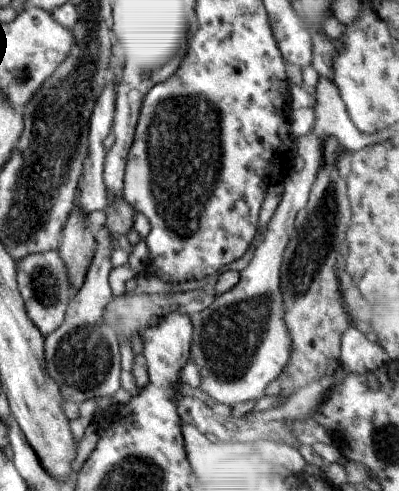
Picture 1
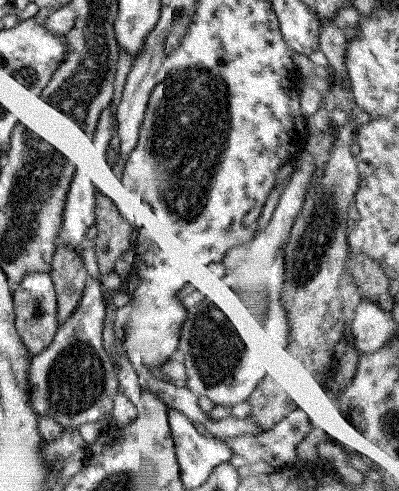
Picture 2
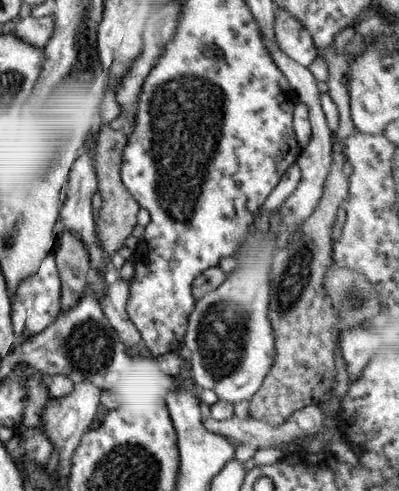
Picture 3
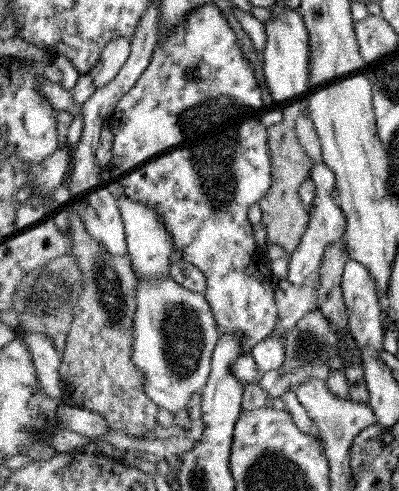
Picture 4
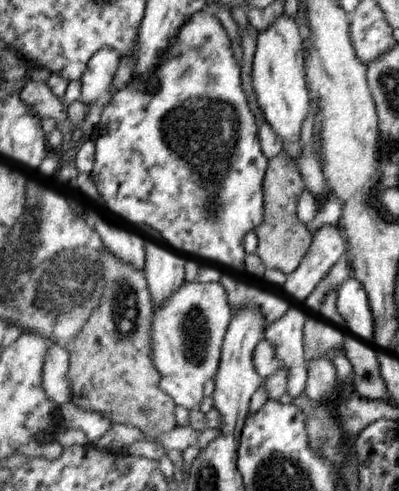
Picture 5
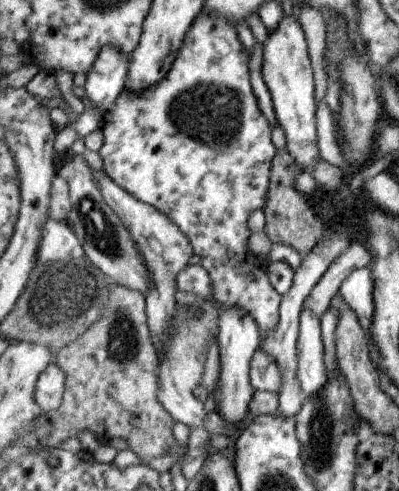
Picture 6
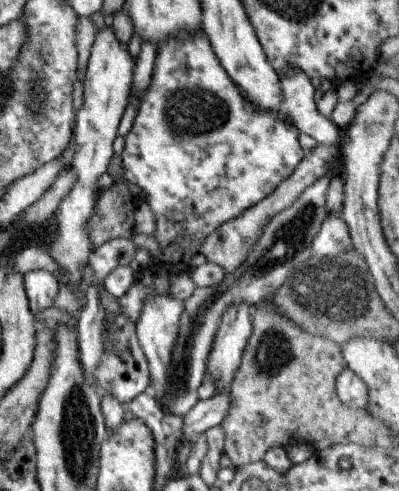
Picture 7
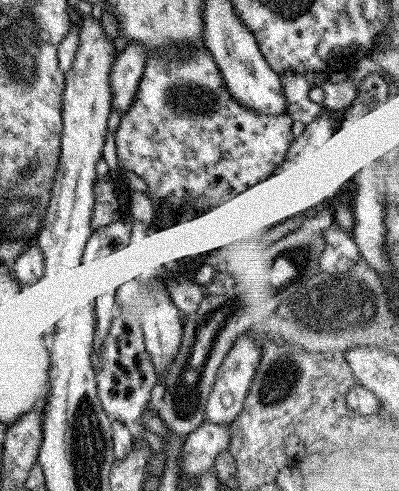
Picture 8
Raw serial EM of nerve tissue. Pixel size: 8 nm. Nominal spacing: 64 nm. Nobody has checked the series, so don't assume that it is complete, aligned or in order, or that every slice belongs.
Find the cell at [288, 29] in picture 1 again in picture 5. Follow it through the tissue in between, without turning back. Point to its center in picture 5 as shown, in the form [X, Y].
[97, 83]

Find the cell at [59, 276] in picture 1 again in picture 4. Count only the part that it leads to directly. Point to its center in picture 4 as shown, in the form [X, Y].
[365, 307]

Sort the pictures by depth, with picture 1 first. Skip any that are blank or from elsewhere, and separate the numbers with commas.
1, 2, 3, 4, 5, 6, 7, 8

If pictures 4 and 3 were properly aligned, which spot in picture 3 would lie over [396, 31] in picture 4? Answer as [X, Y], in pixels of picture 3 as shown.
[5, 26]

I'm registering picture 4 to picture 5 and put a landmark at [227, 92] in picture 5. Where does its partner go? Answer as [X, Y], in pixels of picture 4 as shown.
[242, 92]

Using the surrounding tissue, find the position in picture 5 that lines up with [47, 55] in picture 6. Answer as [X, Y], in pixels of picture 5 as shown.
[41, 65]

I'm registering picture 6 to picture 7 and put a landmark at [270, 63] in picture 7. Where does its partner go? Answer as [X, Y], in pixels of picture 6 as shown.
[128, 63]

